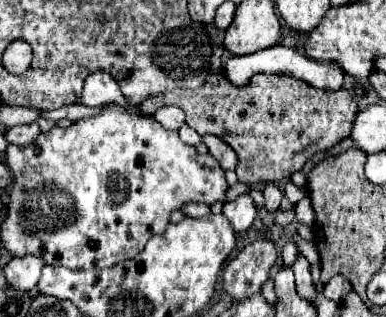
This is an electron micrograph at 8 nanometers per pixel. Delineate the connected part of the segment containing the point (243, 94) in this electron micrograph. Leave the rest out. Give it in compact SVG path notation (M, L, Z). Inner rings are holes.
M211 73L197 91L167 91L145 99L139 111L153 115L163 105L177 105L187 115L187 125L199 135L211 133L237 153L237 179L245 185L279 183L301 171L315 153L331 149L349 137L359 111L351 91L325 91L289 75L259 73L245 87L235 87L223 73Z

